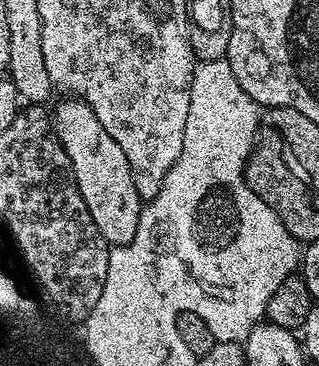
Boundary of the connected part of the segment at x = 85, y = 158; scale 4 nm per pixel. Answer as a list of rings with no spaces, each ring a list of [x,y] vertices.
[[[73,96],[65,100],[67,102],[52,110],[54,132],[68,156],[74,179],[84,196],[84,204],[88,204],[88,212],[96,228],[106,234],[136,236],[136,224],[140,224],[144,200],[136,192],[128,156],[124,156],[120,144],[104,132],[104,124],[96,120],[96,112],[92,112],[86,102]]]

